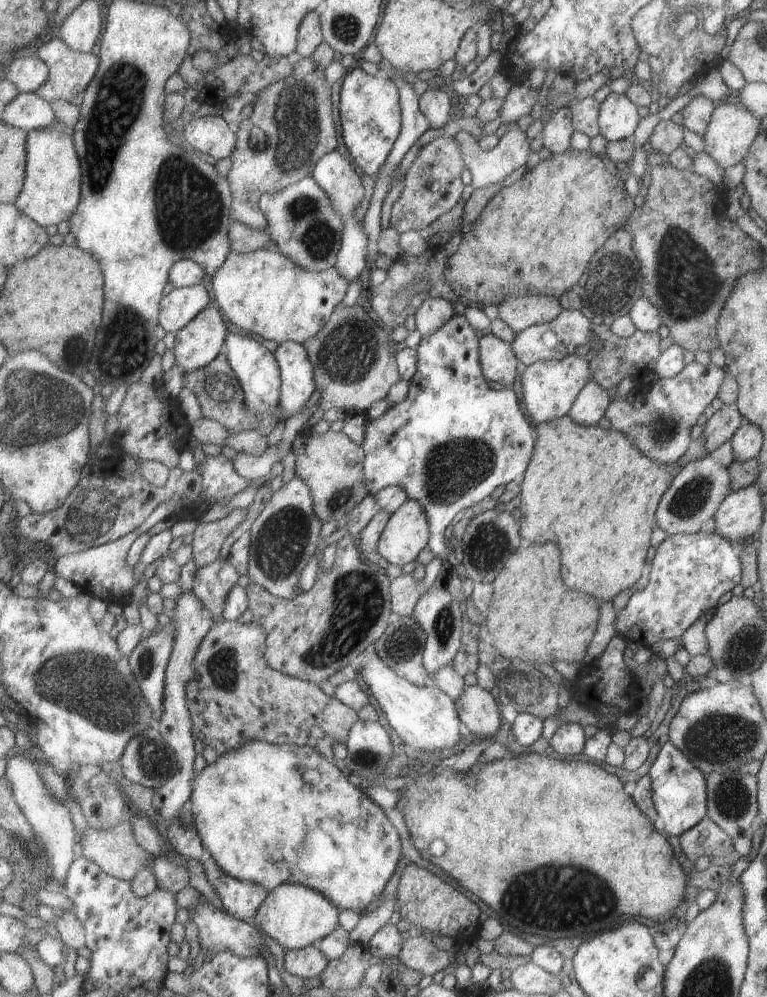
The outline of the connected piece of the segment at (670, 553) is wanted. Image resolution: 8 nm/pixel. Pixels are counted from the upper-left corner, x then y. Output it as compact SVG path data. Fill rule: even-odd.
M698 531L697 533L688 533L688 534L677 534L677 535L668 535L666 540L656 548L656 552L654 557L651 560L652 565L650 566L649 573L647 579L645 579L644 584L635 589L630 597L630 600L627 602L626 608L622 610L622 612L617 613L617 618L615 620L616 625L616 634L623 636L628 642L635 642L638 646L647 645L650 646L660 640L672 640L672 638L680 639L682 634L706 612L706 610L710 610L711 608L716 608L718 604L718 598L722 596L724 593L728 592L736 586L736 584L740 584L742 580L742 569L741 569L741 560L738 553L738 548L734 546L729 540L722 538L719 534L708 532Z

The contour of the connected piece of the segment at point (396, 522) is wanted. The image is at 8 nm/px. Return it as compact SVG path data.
M410 499L395 512L382 535L380 552L400 567L417 561L430 547L432 524L420 500Z

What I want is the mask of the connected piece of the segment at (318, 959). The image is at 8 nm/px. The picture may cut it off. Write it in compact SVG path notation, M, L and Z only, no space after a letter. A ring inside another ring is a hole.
M318 946L304 949L290 949L286 956L285 968L292 975L305 981L321 976L330 967L332 960Z

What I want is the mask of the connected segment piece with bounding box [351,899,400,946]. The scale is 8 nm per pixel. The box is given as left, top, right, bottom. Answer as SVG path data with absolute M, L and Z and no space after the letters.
M391 899L382 904L382 907L362 916L358 926L351 932L352 944L361 943L370 946L376 934L391 922L396 912L400 912L398 905L398 900Z

